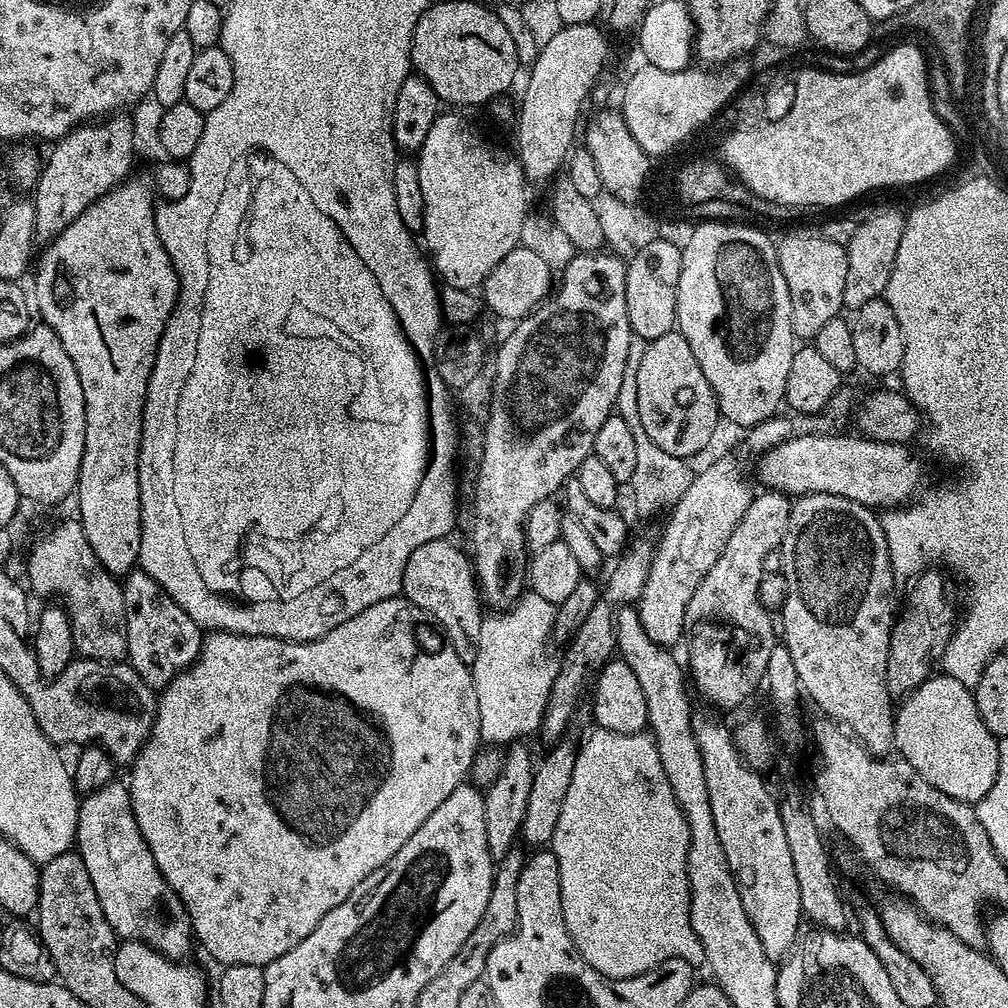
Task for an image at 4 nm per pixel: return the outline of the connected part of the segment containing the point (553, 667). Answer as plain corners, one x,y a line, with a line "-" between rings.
530,590
510,610
485,615
478,654
470,666
478,694
480,738
485,745
501,743
500,716
539,718
544,715
558,667
557,657
548,656
548,635
556,628
557,615
557,605

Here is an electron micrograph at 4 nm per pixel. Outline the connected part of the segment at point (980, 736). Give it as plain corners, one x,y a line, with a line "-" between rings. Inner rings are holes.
943,674
929,676
909,696
899,701
894,715
895,751
910,762
910,766
914,766
914,770
934,786
934,790
942,790
942,794
950,794
950,798
975,805
994,785
998,774
998,738
986,730
986,722
982,722
982,714
978,714
973,689
958,682
958,678

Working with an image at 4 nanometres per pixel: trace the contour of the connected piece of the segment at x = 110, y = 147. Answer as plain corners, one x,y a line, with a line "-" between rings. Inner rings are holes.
112,114
99,122
81,124
51,148
34,189
36,238
40,242
51,242
94,201
129,179
132,155
136,152
136,128
128,114

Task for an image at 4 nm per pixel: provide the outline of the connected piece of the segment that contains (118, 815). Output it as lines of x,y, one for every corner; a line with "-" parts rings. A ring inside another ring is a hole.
127,783
107,784
102,786
102,790
94,790
81,799
75,847
86,866
86,874
90,874
90,882
94,882
94,894
98,894
98,902
102,902
102,914
106,914
106,922
110,922
117,937
121,941
137,940
149,944
171,960
183,961
187,957
184,955
194,948
190,914
170,882
162,878
162,870
158,870
158,862
154,862
154,854
150,854
146,838
142,838
142,830
138,830

